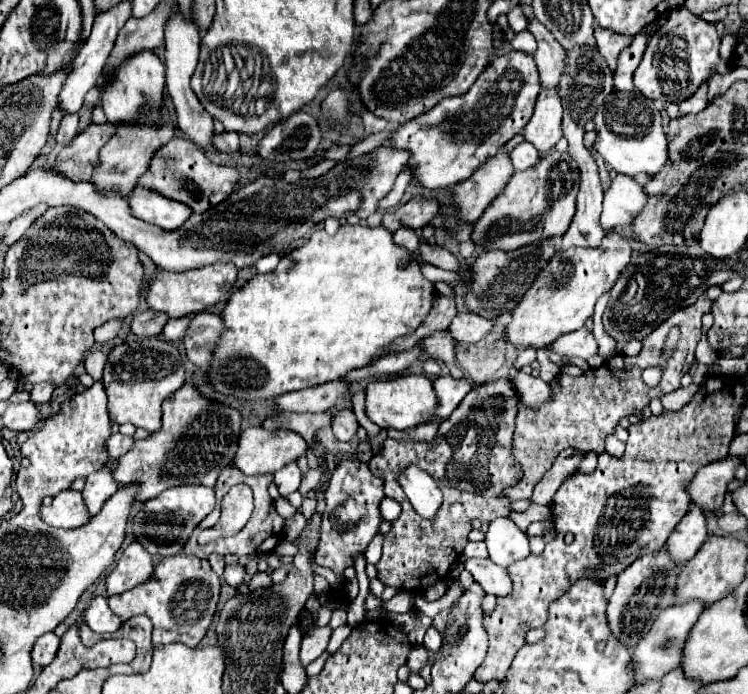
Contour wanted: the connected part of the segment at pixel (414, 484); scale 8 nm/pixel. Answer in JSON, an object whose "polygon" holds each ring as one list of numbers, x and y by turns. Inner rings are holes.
{"polygon":[[407,466,399,476,399,484,419,516,433,518,437,514,443,496,435,480,425,470,417,466]]}

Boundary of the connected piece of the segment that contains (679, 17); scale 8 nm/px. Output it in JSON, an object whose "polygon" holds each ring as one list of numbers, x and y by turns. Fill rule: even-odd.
{"polygon":[[685,8,671,10,665,26,661,26,649,40,645,56,633,74,635,88,651,100,661,98,665,102,681,102,689,98,711,68,717,68,719,74,731,70,729,64,719,58,719,38,715,24,685,12]]}

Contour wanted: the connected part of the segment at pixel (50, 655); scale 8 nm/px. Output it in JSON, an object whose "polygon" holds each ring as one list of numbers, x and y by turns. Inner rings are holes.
{"polygon":[[49,632,49,634,41,636,35,642,33,652,31,652,33,662,35,664,41,664,41,666,47,666,55,658,55,654,59,652,59,644,61,644,61,638,55,636,55,632]]}

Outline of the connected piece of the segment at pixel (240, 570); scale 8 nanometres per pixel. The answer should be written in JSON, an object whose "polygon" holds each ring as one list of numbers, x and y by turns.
{"polygon":[[229,564,229,566,225,566,225,574,223,574,223,578,227,580,229,586,239,588,239,586,245,582,245,576,247,576,245,566,241,566,241,564]]}

